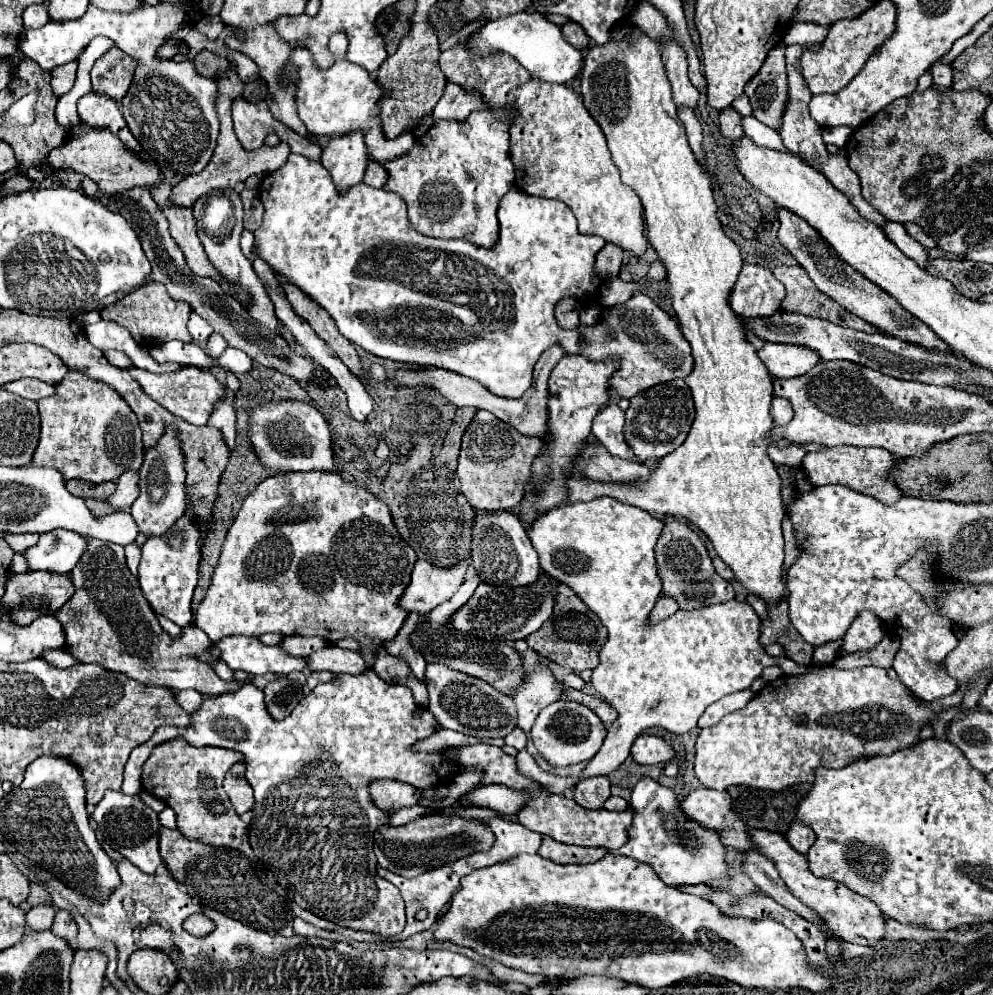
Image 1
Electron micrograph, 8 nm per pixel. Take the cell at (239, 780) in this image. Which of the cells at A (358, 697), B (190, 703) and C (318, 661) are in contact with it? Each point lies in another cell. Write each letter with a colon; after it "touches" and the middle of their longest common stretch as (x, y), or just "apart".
A: touches (249, 784)
B: apart
C: apart

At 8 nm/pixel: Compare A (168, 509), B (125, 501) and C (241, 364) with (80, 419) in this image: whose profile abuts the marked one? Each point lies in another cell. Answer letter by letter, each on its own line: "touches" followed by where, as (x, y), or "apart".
A: touches (143, 460)
B: touches (126, 471)
C: apart

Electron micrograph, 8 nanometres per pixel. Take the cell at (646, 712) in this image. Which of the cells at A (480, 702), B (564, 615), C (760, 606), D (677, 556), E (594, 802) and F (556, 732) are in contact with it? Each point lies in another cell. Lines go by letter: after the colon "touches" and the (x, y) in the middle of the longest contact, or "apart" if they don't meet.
A: apart
B: touches (598, 619)
C: touches (754, 610)
D: touches (656, 558)
E: touches (593, 775)
F: touches (600, 746)

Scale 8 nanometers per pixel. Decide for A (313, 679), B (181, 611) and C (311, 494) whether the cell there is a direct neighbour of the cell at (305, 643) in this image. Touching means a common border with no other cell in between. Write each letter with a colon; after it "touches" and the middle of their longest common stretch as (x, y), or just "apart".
A: apart
B: apart
C: touches (308, 635)

